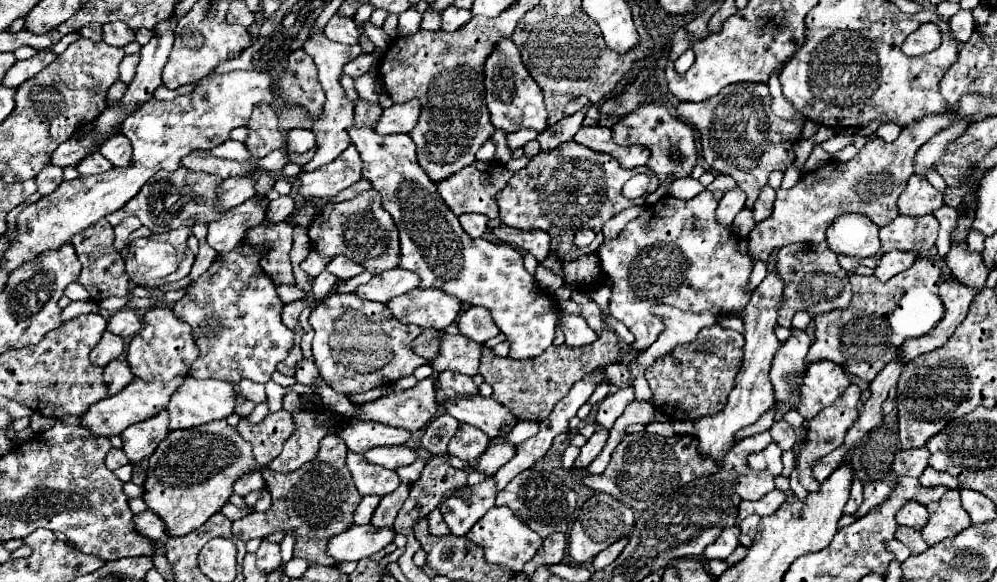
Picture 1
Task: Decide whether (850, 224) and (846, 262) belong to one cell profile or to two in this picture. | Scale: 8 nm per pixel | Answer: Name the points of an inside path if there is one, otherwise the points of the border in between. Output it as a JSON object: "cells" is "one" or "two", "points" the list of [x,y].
{"cells":"two","points":[[838,255],[844,254],[847,256],[857,258],[866,258],[880,254]]}

